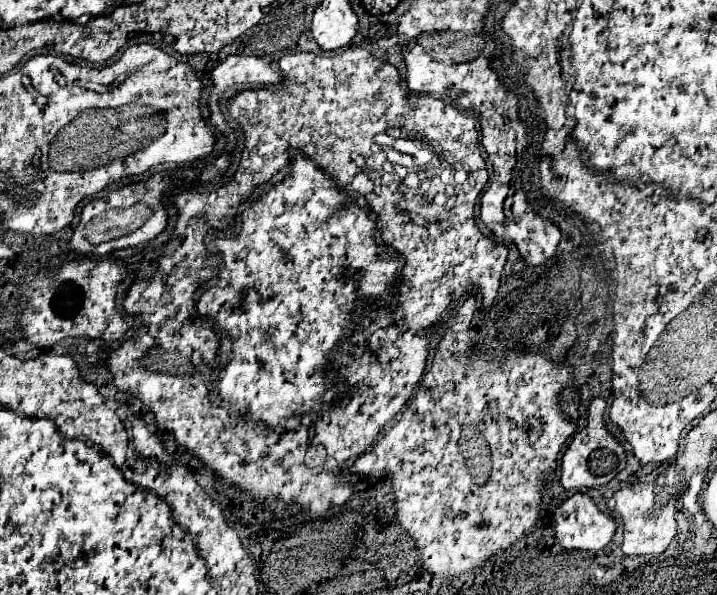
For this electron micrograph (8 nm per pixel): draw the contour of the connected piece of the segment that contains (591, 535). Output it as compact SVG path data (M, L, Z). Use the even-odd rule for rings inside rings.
M576 493L570 499L566 499L556 513L552 515L552 527L556 531L556 541L566 547L566 549L584 549L584 551L598 551L604 549L614 533L616 533L616 521L612 515L602 513L596 503L584 495L584 493Z

